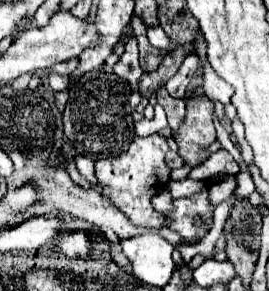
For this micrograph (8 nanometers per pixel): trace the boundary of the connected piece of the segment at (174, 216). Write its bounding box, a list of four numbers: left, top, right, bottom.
[164,188,212,244]

